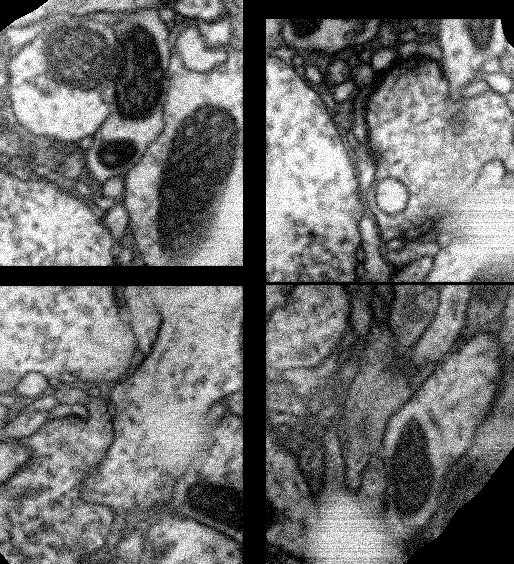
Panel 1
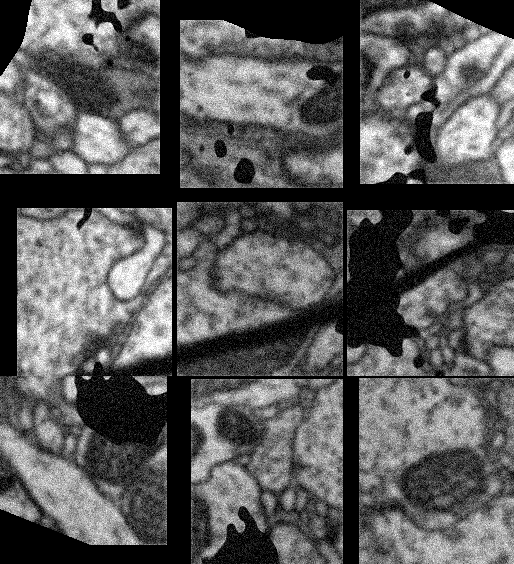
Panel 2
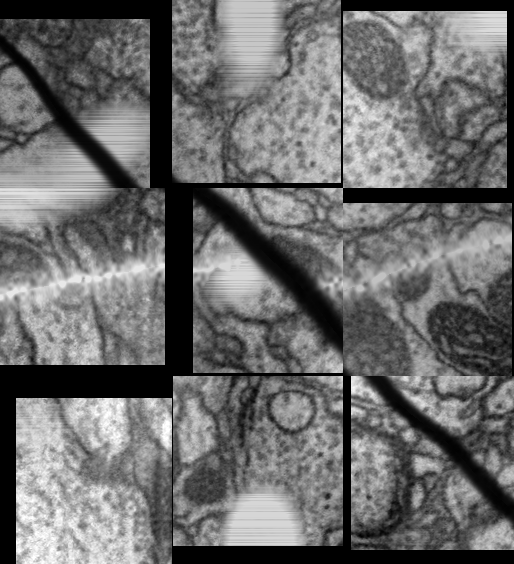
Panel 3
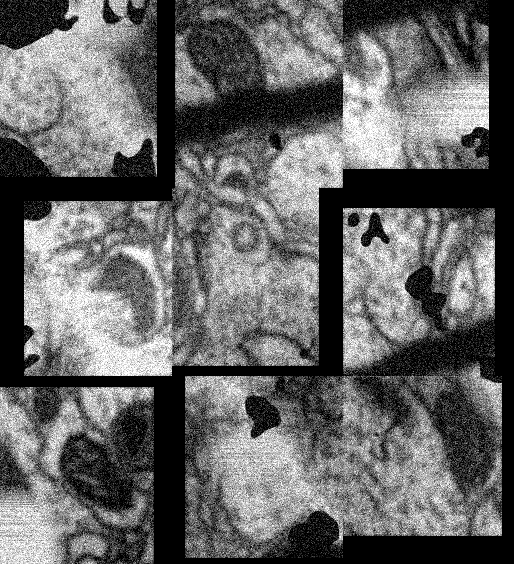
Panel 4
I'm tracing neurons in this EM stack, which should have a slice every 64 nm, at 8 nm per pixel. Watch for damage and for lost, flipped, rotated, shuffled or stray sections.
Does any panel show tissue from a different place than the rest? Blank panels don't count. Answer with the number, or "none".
none

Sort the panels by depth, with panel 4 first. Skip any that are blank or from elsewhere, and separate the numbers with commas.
4, 1, 3, 2

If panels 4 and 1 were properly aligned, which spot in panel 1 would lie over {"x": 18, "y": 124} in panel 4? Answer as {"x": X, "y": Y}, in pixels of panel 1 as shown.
{"x": 339, "y": 299}

